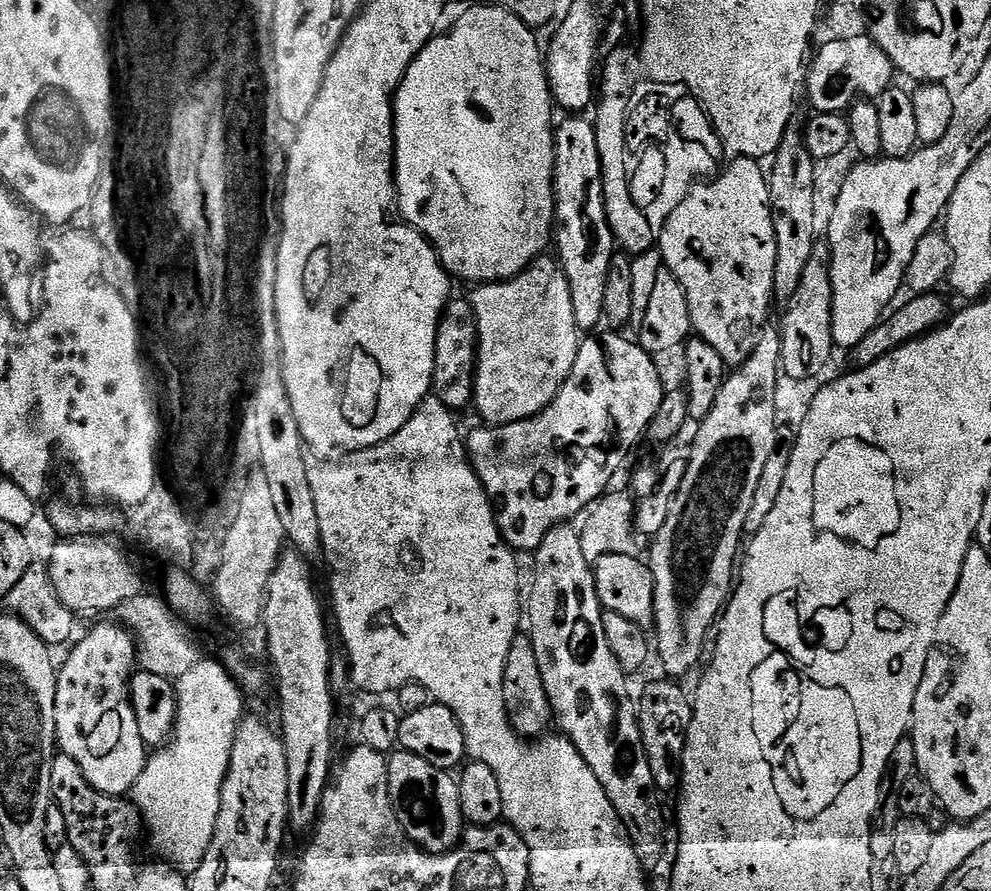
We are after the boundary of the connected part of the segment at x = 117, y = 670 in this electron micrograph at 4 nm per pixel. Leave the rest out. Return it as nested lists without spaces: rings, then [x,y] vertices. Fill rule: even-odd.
[[[119,623],[100,624],[84,640],[77,639],[76,668],[59,669],[56,677],[56,743],[80,767],[83,779],[91,788],[108,796],[123,797],[131,793],[138,782],[144,765],[148,763],[149,749],[138,728],[138,718],[130,699],[130,681],[138,668],[138,645],[135,636]]]

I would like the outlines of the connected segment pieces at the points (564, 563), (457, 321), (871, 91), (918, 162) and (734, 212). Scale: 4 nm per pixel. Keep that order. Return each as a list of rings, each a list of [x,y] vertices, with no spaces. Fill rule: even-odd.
[[[561,526],[551,528],[546,538],[534,553],[536,559],[536,577],[532,580],[532,597],[526,600],[526,620],[532,623],[530,639],[534,654],[538,658],[538,670],[542,670],[542,682],[550,698],[550,706],[555,723],[560,723],[559,731],[568,737],[576,747],[578,754],[594,770],[594,778],[602,782],[606,798],[614,806],[620,823],[628,832],[628,840],[638,854],[645,872],[652,874],[664,856],[664,828],[652,809],[652,764],[644,753],[640,741],[638,712],[624,701],[625,671],[610,646],[607,645],[605,631],[602,628],[603,611],[596,593],[596,577],[590,561],[582,554],[580,533],[575,527]]]
[[[449,299],[444,305],[444,314],[440,318],[436,335],[436,357],[432,375],[432,392],[451,410],[458,410],[473,403],[474,377],[478,355],[478,337],[476,335],[476,315],[467,299]]]
[[[862,33],[828,41],[809,63],[804,76],[804,91],[815,113],[841,113],[853,100],[877,98],[893,85],[896,71],[889,56],[872,40]]]
[[[952,128],[952,132],[946,130],[946,134],[936,144],[921,147],[904,159],[869,159],[867,162],[858,162],[860,164],[854,165],[849,170],[848,177],[845,178],[844,185],[840,188],[840,197],[837,198],[836,205],[832,208],[832,221],[828,224],[828,244],[832,247],[832,266],[830,266],[832,280],[832,342],[837,349],[849,350],[858,346],[858,342],[862,338],[866,338],[885,319],[886,313],[893,307],[892,299],[905,287],[904,275],[911,258],[914,256],[915,247],[918,246],[919,240],[924,235],[937,227],[942,213],[947,209],[948,200],[952,197],[954,186],[958,184],[962,174],[966,174],[966,170],[970,166],[968,160],[971,157],[973,156],[968,152],[968,140],[964,140],[964,136],[960,136],[960,128]]]
[[[761,165],[728,173],[717,184],[696,188],[692,200],[675,212],[663,237],[662,264],[682,286],[688,303],[695,335],[714,348],[725,365],[748,362],[759,341],[760,332],[769,323],[768,307],[774,304],[774,266],[776,235],[766,172]]]

